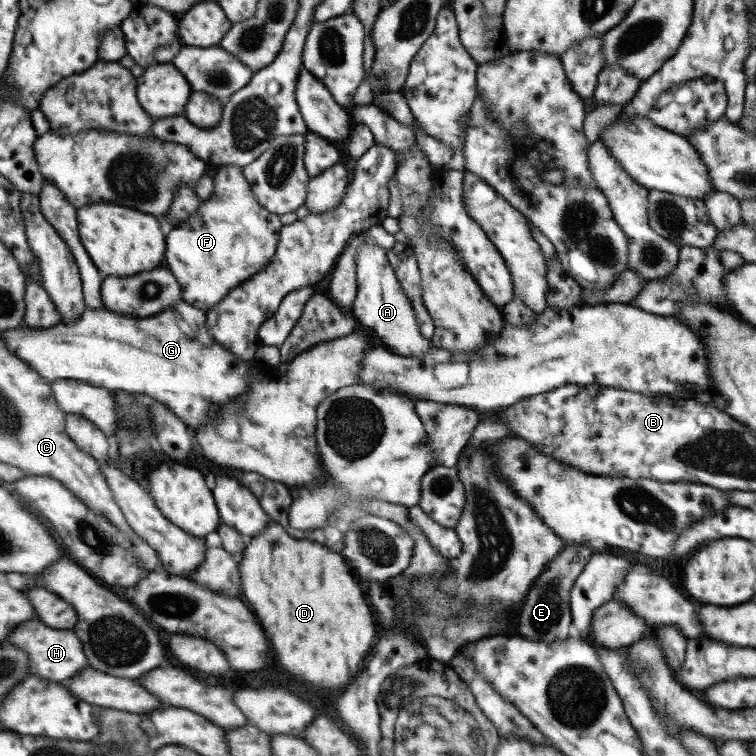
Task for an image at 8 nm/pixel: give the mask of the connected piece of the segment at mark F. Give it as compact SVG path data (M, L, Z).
M219 166L212 177L213 192L201 201L197 210L165 236L164 264L179 282L182 301L206 312L217 304L232 288L263 270L271 262L282 227L279 217L265 210L253 196L245 180L242 167Z

